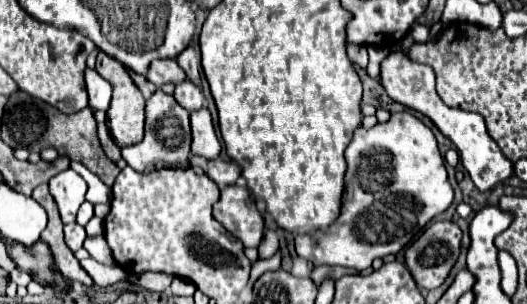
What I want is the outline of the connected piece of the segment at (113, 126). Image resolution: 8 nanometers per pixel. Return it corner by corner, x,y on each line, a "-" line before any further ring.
105,52
97,54
97,64
95,70
113,86
113,98
111,106
107,110
107,128
115,140
117,146
133,146
143,140
143,120
145,120
145,98
135,86
135,82
129,78
125,72
123,64
117,60
111,60

